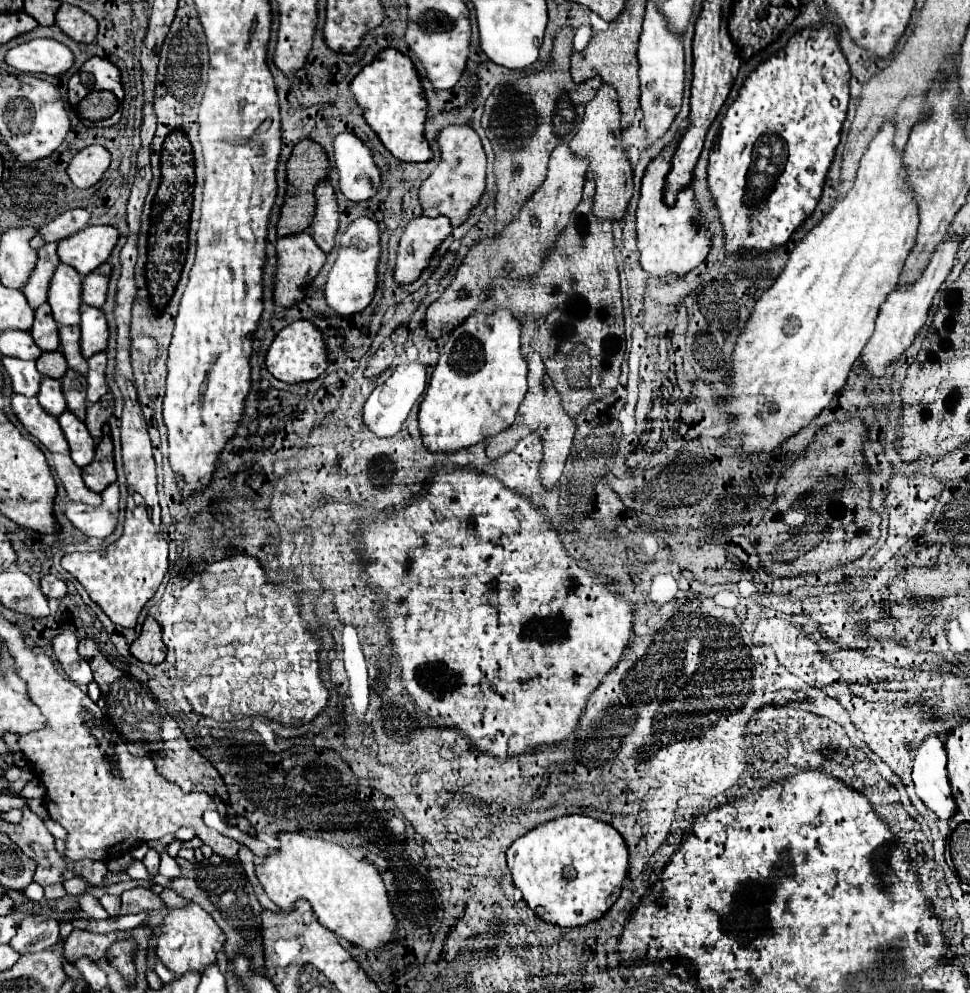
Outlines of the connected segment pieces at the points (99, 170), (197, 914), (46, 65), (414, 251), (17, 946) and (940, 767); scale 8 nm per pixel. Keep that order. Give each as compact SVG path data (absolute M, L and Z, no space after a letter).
M88 145L72 157L66 171L76 187L86 189L92 187L96 181L100 181L108 165L110 165L110 153L102 145Z
M186 903L184 907L174 907L164 917L162 925L158 927L158 943L156 943L156 957L176 975L198 971L202 973L206 965L216 961L216 953L224 945L226 937L222 937L222 931L218 925L214 925L214 919L196 903Z
M32 39L20 43L12 47L4 59L18 71L46 75L62 75L74 63L72 51L54 39Z
M416 217L412 219L398 243L394 281L408 285L418 279L420 271L428 265L434 249L450 235L452 225L446 217Z
M26 917L20 925L16 935L10 941L10 947L20 955L36 953L52 947L60 939L58 935L58 921L52 917Z
M928 735L914 749L912 781L916 795L932 809L940 819L948 821L954 813L954 797L950 795L950 783L946 777L946 751L938 735Z

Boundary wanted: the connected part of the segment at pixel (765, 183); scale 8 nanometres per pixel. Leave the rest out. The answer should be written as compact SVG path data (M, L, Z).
M818 25L818 27L804 29L804 31L796 33L780 53L776 53L774 57L770 57L768 61L764 61L762 65L758 65L758 69L744 81L738 99L726 111L726 115L722 119L722 125L720 125L720 131L718 131L718 137L716 137L714 147L710 151L710 161L708 161L708 191L712 195L714 209L718 213L720 223L722 223L722 231L724 231L724 253L734 255L734 253L744 251L744 249L774 251L774 249L786 245L786 241L790 239L790 235L816 209L818 199L822 195L826 173L828 173L828 169L832 165L832 159L834 159L834 153L836 153L836 147L838 147L838 141L840 141L840 129L842 129L842 123L846 119L846 107L848 107L850 69L846 65L846 59L842 57L842 51L838 49L838 41L834 41L834 33L836 33L836 27L834 25Z

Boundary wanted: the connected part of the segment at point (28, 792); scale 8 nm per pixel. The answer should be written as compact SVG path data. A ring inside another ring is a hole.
M34 779L34 781L30 781L24 789L22 789L22 793L20 793L22 797L34 797L34 799L40 799L40 797L44 797L46 795L46 789L44 789L44 785L38 781L38 779Z

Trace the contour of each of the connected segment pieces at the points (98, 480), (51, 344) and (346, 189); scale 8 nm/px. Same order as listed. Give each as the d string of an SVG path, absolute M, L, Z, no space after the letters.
M104 427L104 437L98 445L96 445L96 455L94 461L86 467L82 467L82 479L84 485L90 491L102 493L102 489L106 489L110 483L116 481L116 471L114 471L114 455L112 455L112 437L110 437L110 429Z
M44 303L34 311L34 325L30 329L30 335L34 343L42 351L54 351L58 349L58 337L56 337L56 321L50 317L50 305Z
M340 133L334 139L334 161L338 169L340 191L350 201L366 201L380 187L380 171L370 149L352 133Z

